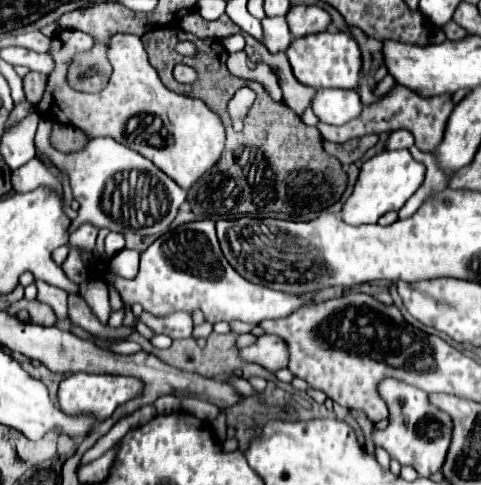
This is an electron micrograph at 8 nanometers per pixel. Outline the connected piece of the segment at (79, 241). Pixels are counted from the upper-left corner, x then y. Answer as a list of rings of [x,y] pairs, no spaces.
[[[82,223],[74,233],[70,234],[70,243],[92,251],[96,243],[96,235],[98,235],[98,229],[92,223]]]

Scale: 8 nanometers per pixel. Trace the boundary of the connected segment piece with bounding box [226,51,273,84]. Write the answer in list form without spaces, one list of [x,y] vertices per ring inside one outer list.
[[[238,51],[229,54],[226,66],[229,72],[236,77],[244,77],[246,80],[254,80],[261,84],[266,84],[267,78],[271,78],[273,71],[250,71],[248,67],[248,55],[246,51]]]

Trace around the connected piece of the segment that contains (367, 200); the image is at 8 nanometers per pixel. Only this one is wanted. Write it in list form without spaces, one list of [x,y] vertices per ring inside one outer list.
[[[396,149],[396,151],[382,151],[368,159],[358,175],[356,187],[352,191],[352,197],[344,203],[342,217],[346,223],[352,225],[364,225],[364,223],[376,223],[380,215],[388,211],[400,211],[404,203],[416,193],[416,189],[424,181],[426,167],[412,159],[408,149]]]

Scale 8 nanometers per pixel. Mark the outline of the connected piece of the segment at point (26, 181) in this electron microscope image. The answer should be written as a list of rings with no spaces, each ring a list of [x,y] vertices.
[[[36,157],[32,161],[28,161],[26,165],[18,167],[12,173],[12,187],[14,187],[14,191],[32,191],[32,189],[36,189],[40,185],[48,185],[54,191],[58,191],[58,195],[62,195],[60,181],[54,175],[50,175],[46,171],[46,167]]]

